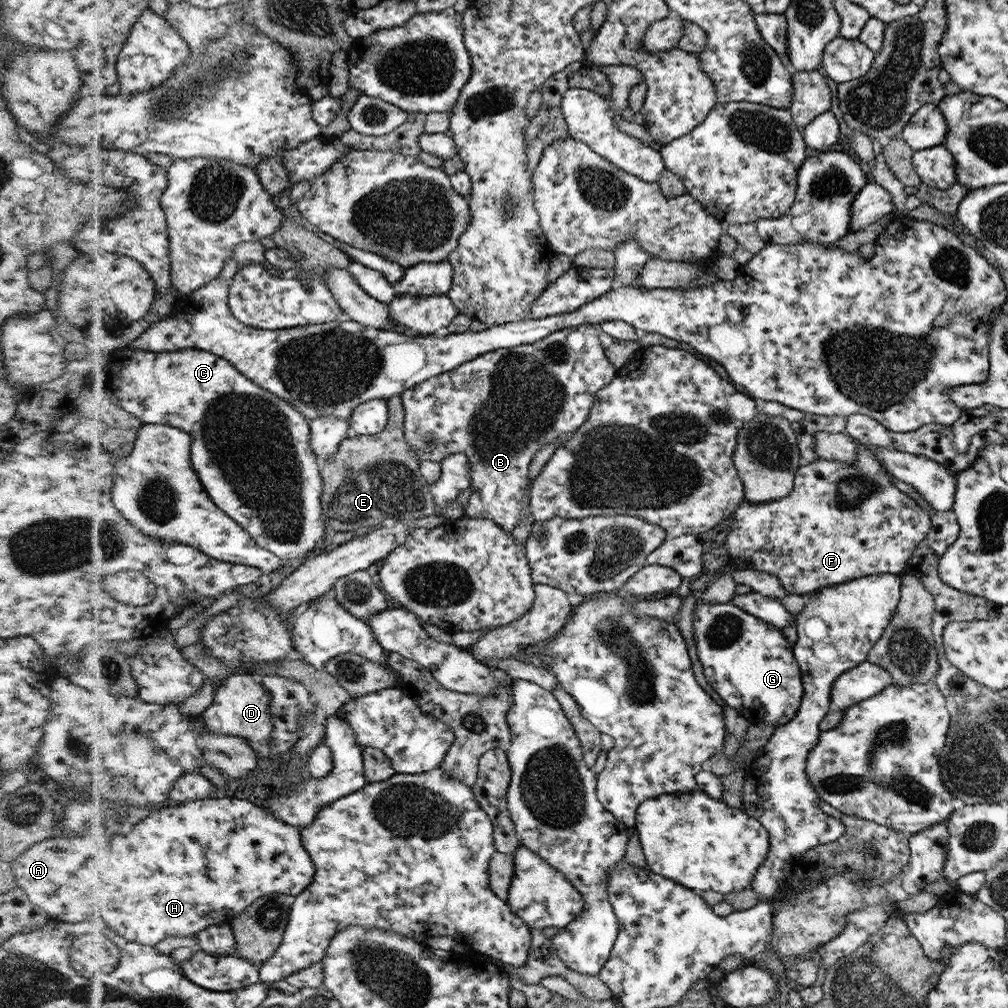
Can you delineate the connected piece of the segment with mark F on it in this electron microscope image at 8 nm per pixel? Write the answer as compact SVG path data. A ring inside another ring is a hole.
M859 443L856 447L856 462L854 464L819 458L816 462L810 462L810 464L800 467L795 475L795 489L791 492L791 495L786 496L780 501L760 502L757 504L746 501L738 506L738 510L733 515L731 528L729 528L724 544L728 550L728 554L730 554L730 561L728 561L729 568L736 571L755 570L773 574L779 577L780 582L789 594L802 596L812 591L822 590L824 587L840 585L864 576L884 573L902 574L910 565L911 557L914 555L916 547L927 538L932 524L928 511L924 511L910 496L907 496L904 492L900 492L898 486L895 485L895 479L878 462L878 458L874 456L874 452L871 451L870 447L862 443Z

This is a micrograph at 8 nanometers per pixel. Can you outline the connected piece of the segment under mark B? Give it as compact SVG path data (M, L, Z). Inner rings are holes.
M590 323L577 326L576 328L565 328L562 331L556 331L554 334L548 335L546 338L532 344L523 344L520 347L512 348L499 348L498 350L488 352L486 355L476 357L474 360L469 360L467 363L459 364L458 367L451 371L433 376L400 394L406 412L406 422L404 423L406 440L411 446L411 449L416 452L416 456L419 457L419 460L440 463L442 460L446 460L456 454L464 454L468 458L471 467L472 494L470 501L466 503L464 508L464 516L468 518L494 520L496 524L507 529L508 532L512 532L514 528L518 526L518 522L522 520L523 516L528 518L529 514L525 513L523 510L530 508L530 502L526 501L524 497L527 496L528 473L531 464L535 460L535 456L540 451L543 451L548 443L558 442L560 436L570 435L587 423L598 392L608 386L608 384L614 380L618 372L618 369L614 368L614 365L607 359L605 348L602 347L600 338L598 337L599 334L599 326Z

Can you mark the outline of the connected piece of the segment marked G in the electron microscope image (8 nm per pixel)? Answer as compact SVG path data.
M706 602L698 603L695 607L693 631L703 672L710 686L722 697L726 705L735 708L751 723L762 721L778 726L795 718L805 695L803 679L799 661L795 659L794 645L781 629L760 620L757 616L752 616L752 613L731 602L726 604Z

